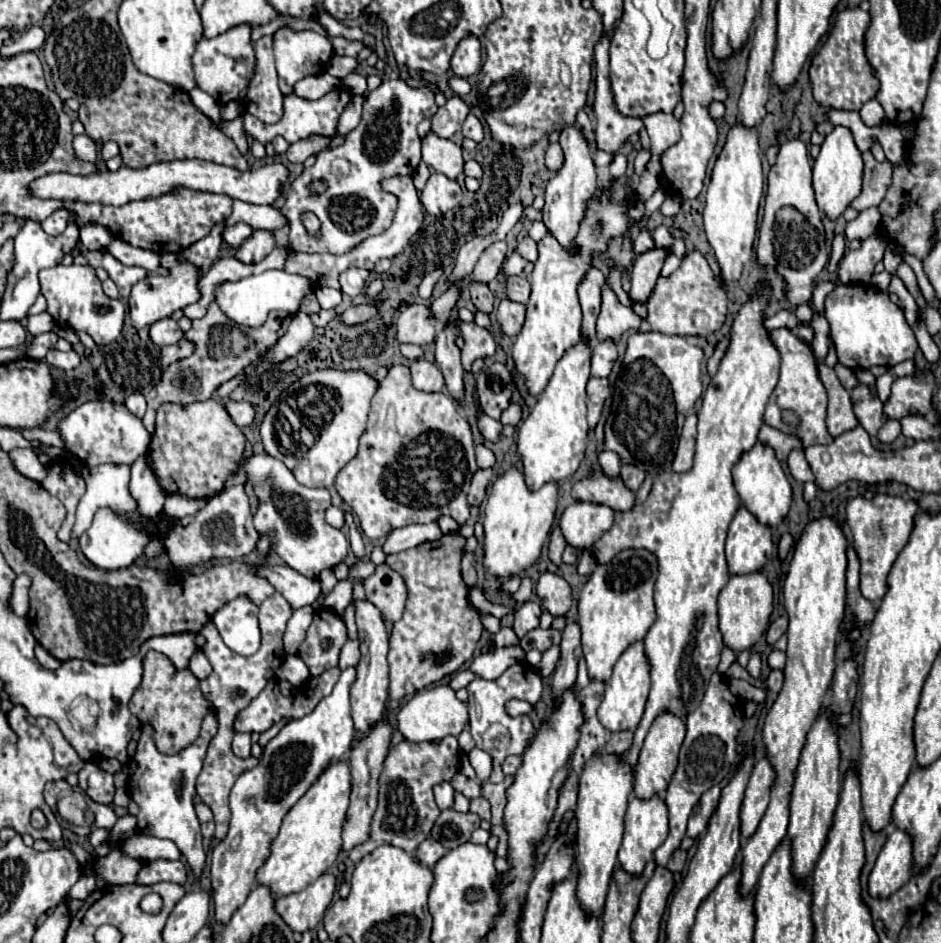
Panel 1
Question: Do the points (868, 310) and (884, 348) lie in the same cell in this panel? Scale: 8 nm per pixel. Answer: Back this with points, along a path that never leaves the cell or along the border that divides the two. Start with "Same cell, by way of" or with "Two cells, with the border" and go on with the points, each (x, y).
Same cell, by way of (871, 335)

